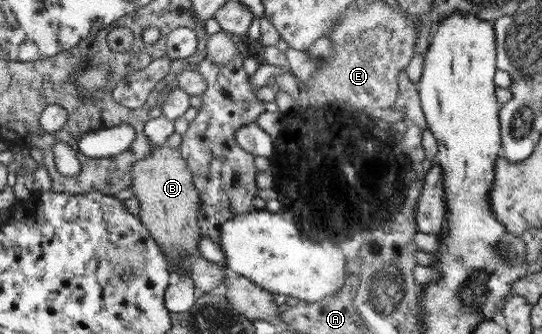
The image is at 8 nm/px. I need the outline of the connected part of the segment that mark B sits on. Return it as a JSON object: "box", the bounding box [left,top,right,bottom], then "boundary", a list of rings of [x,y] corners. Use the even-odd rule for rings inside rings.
{"box":[131,146,202,275],"boundary":[[[167,146],[153,147],[151,154],[131,167],[131,188],[140,204],[139,218],[148,228],[150,235],[168,256],[173,272],[184,275],[182,259],[186,255],[202,256],[198,250],[198,240],[202,237],[201,226],[197,222],[201,207],[200,193],[193,183],[193,175],[181,151]]]}

